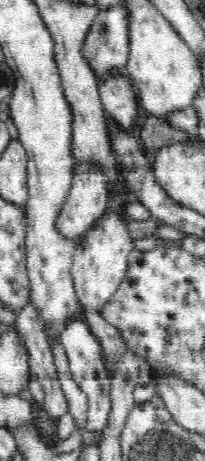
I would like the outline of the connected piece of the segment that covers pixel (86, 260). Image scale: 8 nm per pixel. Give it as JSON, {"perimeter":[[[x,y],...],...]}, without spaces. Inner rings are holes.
{"perimeter":[[[117,211],[103,214],[101,222],[95,224],[80,244],[75,247],[70,273],[77,300],[83,309],[101,310],[101,307],[109,302],[125,278],[130,256],[136,249],[136,240],[129,235],[125,219],[123,214],[117,214]]]}

